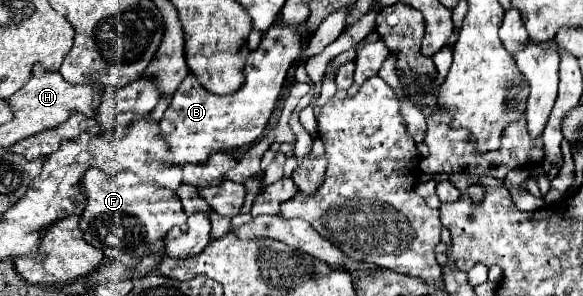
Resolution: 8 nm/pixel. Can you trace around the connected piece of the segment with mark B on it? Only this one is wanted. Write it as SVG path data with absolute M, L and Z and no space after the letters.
M278 21L268 29L268 33L264 33L258 49L248 53L244 83L234 93L214 95L200 85L194 73L188 73L160 121L160 131L170 143L170 155L164 161L170 165L206 163L212 151L226 151L254 143L264 133L288 69L302 57L302 51L304 35L298 29L284 25L284 21Z

